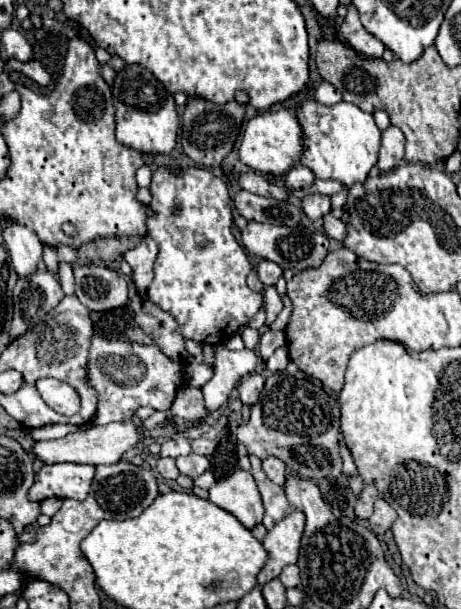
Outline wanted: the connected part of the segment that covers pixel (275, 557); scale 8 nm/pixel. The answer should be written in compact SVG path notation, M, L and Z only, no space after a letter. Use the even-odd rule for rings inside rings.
M293 511L267 533L267 537L263 539L263 547L269 553L269 561L257 575L259 585L265 585L271 579L279 577L285 565L297 563L303 525L305 515L301 511Z

